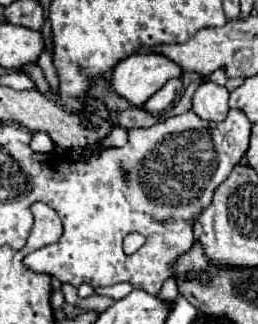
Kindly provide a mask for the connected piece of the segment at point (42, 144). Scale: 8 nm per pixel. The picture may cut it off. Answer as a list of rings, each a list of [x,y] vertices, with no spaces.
[[[38,131],[38,133],[34,133],[32,149],[38,153],[50,153],[54,149],[54,141],[44,131]]]

